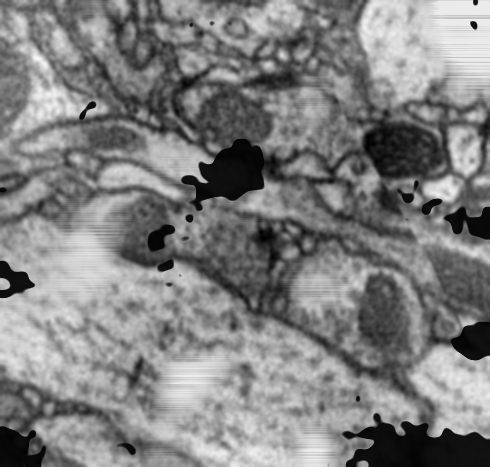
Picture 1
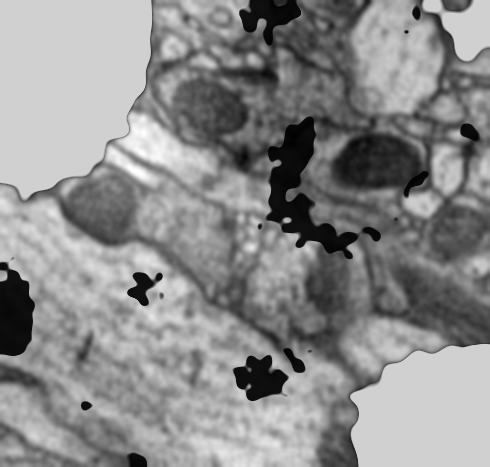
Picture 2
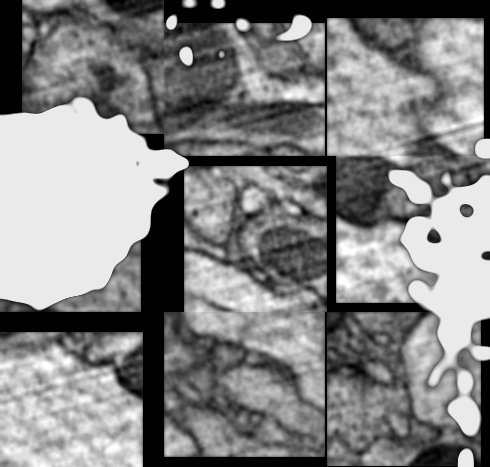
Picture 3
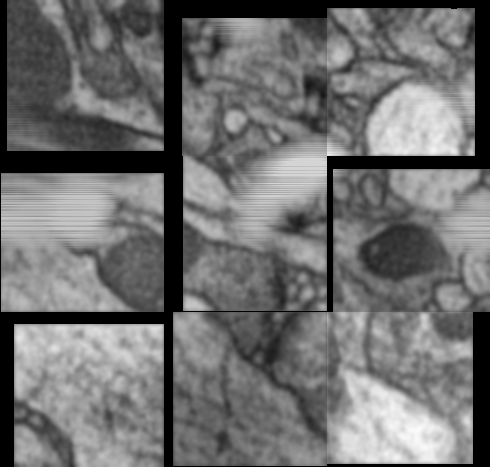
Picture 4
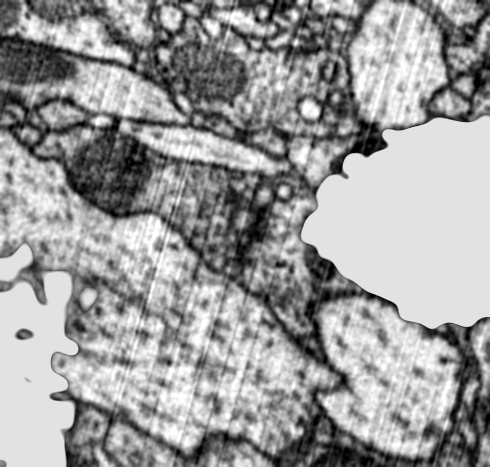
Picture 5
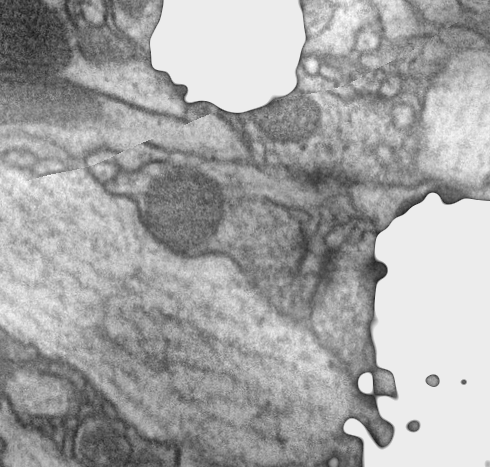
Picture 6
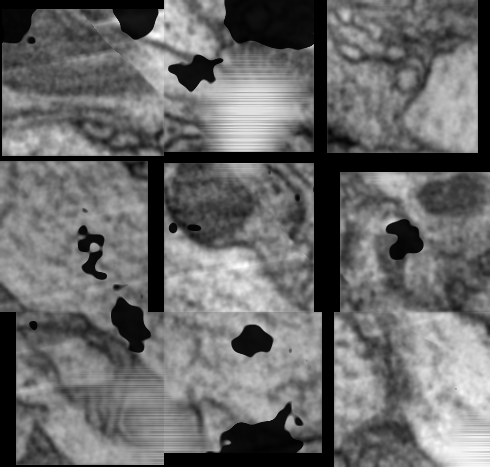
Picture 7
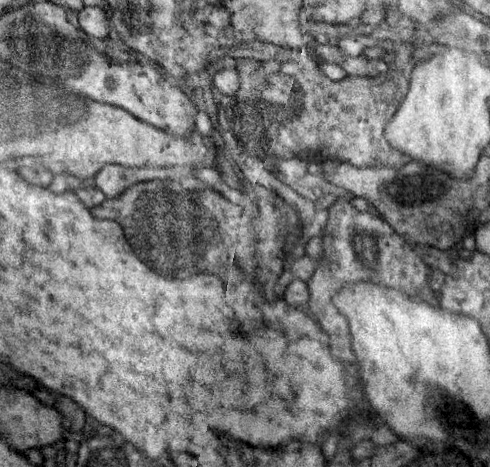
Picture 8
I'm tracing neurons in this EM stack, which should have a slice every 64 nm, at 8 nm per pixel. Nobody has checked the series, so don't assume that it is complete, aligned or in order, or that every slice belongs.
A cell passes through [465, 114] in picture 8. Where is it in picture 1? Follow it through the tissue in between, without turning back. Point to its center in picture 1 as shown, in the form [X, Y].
[407, 40]

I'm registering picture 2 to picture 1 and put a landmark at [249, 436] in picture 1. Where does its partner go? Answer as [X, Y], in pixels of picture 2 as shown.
[190, 424]

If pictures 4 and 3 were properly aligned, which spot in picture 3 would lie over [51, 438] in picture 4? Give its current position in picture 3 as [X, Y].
[273, 374]

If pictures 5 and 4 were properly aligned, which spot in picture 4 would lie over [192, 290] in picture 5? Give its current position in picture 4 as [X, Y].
[219, 377]

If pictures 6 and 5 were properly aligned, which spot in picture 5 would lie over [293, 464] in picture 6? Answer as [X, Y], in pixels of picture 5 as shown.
[229, 422]

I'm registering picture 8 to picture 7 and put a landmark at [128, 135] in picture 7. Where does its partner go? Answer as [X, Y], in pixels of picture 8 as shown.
[66, 178]

